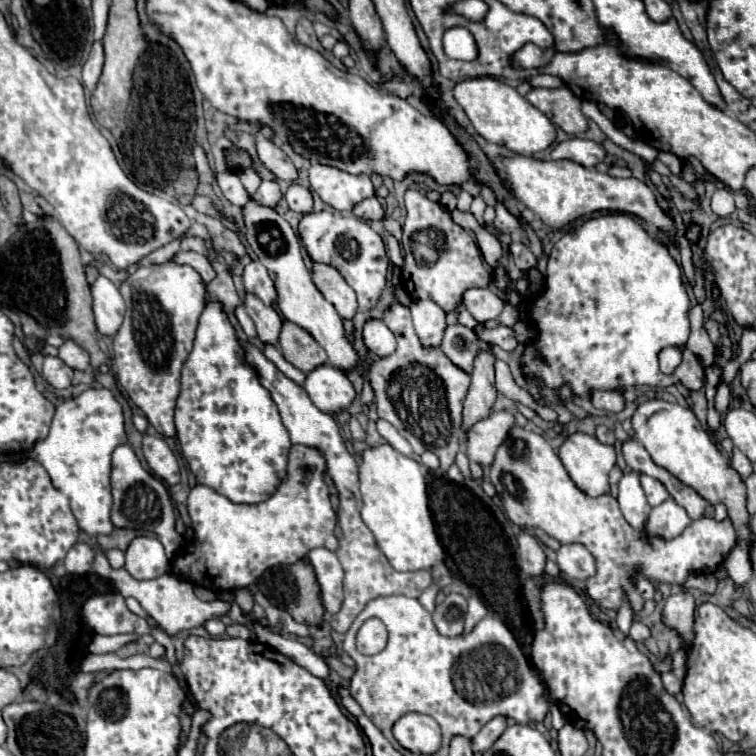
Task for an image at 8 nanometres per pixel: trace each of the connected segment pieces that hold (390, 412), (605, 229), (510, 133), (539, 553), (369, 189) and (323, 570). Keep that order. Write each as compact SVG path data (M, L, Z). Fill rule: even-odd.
M394 302L384 312L384 322L394 332L398 340L398 348L394 354L374 360L368 368L368 378L374 390L374 404L376 404L378 418L390 422L410 442L414 454L420 456L424 450L432 450L440 458L440 468L448 470L448 466L454 462L460 450L458 442L460 442L460 432L462 432L462 404L466 398L466 390L470 386L470 374L458 368L438 346L426 348L420 344L420 338L416 336L414 326L412 326L410 310L402 306L400 302Z
M606 214L606 216L598 216L598 218L590 218L588 222L584 222L576 232L572 234L564 234L552 248L550 256L548 256L548 266L546 266L546 284L544 284L544 292L538 296L538 300L530 306L530 310L526 310L528 314L528 322L530 326L538 332L536 338L524 346L522 358L520 358L520 370L526 378L536 378L540 380L546 388L562 388L564 384L568 384L574 392L574 396L580 398L590 398L590 394L594 390L622 390L630 388L630 386L670 386L676 382L684 382L684 386L692 392L692 390L700 390L704 386L704 368L700 364L700 360L686 348L686 340L690 334L690 320L688 320L688 312L690 312L690 300L688 294L682 286L682 270L680 266L674 262L674 258L668 254L666 246L660 246L654 238L650 238L646 234L646 230L628 214ZM668 346L678 346L682 348L682 364L672 372L672 374L662 374L658 368L658 354L660 350L668 348Z
M482 76L482 78L462 80L454 86L454 98L464 108L464 112L468 114L480 136L484 136L488 142L506 146L516 154L530 156L534 152L546 150L556 138L554 124L524 96L520 96L512 86L496 78Z
M520 530L518 534L518 544L520 544L520 556L522 556L522 570L528 576L538 576L544 572L544 562L546 554L540 548L540 542L526 530Z
M314 164L308 170L312 190L336 210L350 212L354 204L374 196L374 186L366 174L348 174L344 170Z
M316 548L306 554L310 564L314 566L314 572L318 576L318 584L322 590L322 602L328 614L336 614L342 606L342 566L332 550Z

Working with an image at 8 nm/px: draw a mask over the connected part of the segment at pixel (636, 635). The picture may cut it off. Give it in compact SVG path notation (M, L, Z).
M634 622L628 636L630 636L632 640L640 642L640 640L646 640L646 638L650 636L650 630L648 630L648 626L644 626L644 624L640 624L640 622Z

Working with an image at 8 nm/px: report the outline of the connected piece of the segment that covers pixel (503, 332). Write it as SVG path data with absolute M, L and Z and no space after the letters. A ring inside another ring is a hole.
M476 324L474 326L474 334L484 340L486 344L490 346L500 346L502 350L514 350L518 346L516 342L516 336L514 336L514 330L512 328L506 328L506 326L498 326L498 328L486 328L482 324Z

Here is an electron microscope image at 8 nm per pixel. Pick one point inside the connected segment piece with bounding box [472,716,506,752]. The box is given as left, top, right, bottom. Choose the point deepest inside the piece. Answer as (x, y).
(488, 735)

